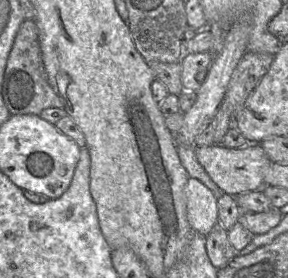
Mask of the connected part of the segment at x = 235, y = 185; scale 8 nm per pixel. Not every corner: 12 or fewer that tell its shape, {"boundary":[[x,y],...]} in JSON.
{"boundary":[[259,143],[195,145],[221,191],[261,189],[272,163]]}

